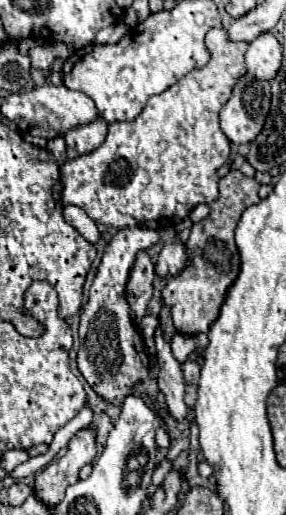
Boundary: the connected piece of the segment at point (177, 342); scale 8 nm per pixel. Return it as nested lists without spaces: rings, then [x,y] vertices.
[[[176,333],[176,335],[172,337],[172,351],[174,351],[174,357],[176,357],[180,363],[184,363],[194,349],[196,349],[194,337],[190,337],[190,335],[180,335],[180,333]]]

